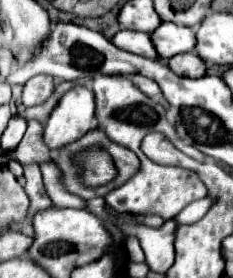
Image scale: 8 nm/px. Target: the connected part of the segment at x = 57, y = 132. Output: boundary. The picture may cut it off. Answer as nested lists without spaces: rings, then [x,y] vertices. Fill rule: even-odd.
[[[76,85],[70,91],[66,91],[52,109],[46,121],[44,141],[54,151],[70,141],[76,141],[92,127],[94,127],[94,93],[90,87]]]

